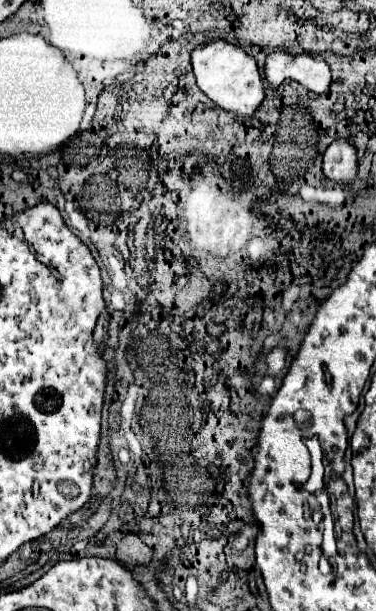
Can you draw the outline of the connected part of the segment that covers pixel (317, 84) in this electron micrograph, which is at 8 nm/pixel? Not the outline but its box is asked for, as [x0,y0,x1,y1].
[295,53,331,95]

